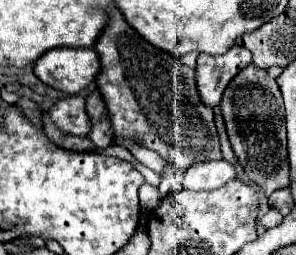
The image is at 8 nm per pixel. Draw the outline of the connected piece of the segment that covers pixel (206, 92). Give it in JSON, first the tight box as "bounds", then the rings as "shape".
{"bounds":[197,47,251,105],"shape":[[[231,47],[223,55],[199,55],[197,59],[197,89],[205,105],[217,105],[233,75],[251,63],[251,53],[245,47]]]}

